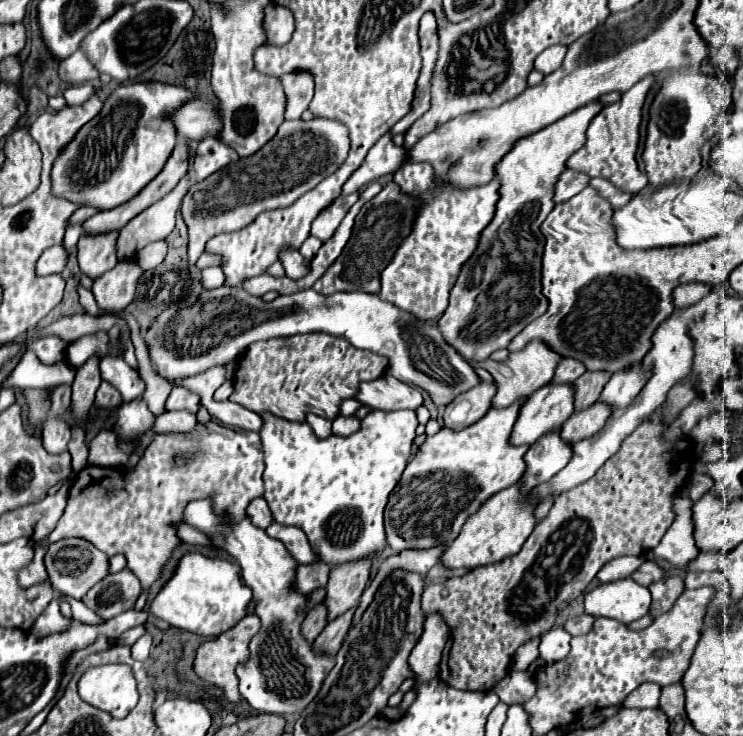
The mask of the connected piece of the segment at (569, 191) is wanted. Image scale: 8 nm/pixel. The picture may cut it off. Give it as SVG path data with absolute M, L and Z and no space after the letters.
M566 169L560 177L555 186L554 202L562 203L574 197L576 193L580 193L584 187L588 187L590 177L572 169Z

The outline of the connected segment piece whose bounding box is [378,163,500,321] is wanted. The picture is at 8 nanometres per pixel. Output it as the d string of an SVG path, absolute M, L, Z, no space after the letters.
M408 163L394 173L394 181L404 193L424 197L424 205L410 237L402 241L394 261L382 271L382 287L378 295L382 301L398 305L398 309L406 309L418 319L438 319L448 305L448 293L456 283L460 267L474 253L482 229L494 217L500 185L492 179L488 185L466 191L452 187L436 191L434 169L430 163Z

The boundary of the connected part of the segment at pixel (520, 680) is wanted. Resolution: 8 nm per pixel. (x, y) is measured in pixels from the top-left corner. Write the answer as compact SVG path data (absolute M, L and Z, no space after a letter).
M510 671L500 683L494 685L500 701L508 705L528 701L530 697L534 697L536 689L538 687L534 685L534 677L528 671Z

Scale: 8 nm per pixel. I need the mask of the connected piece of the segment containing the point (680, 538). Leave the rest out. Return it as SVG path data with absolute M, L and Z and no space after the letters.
M682 487L674 495L674 513L676 518L664 535L660 545L654 547L646 559L656 561L656 559L668 559L676 567L684 567L688 561L696 557L696 545L692 537L692 499L688 495L688 487Z

